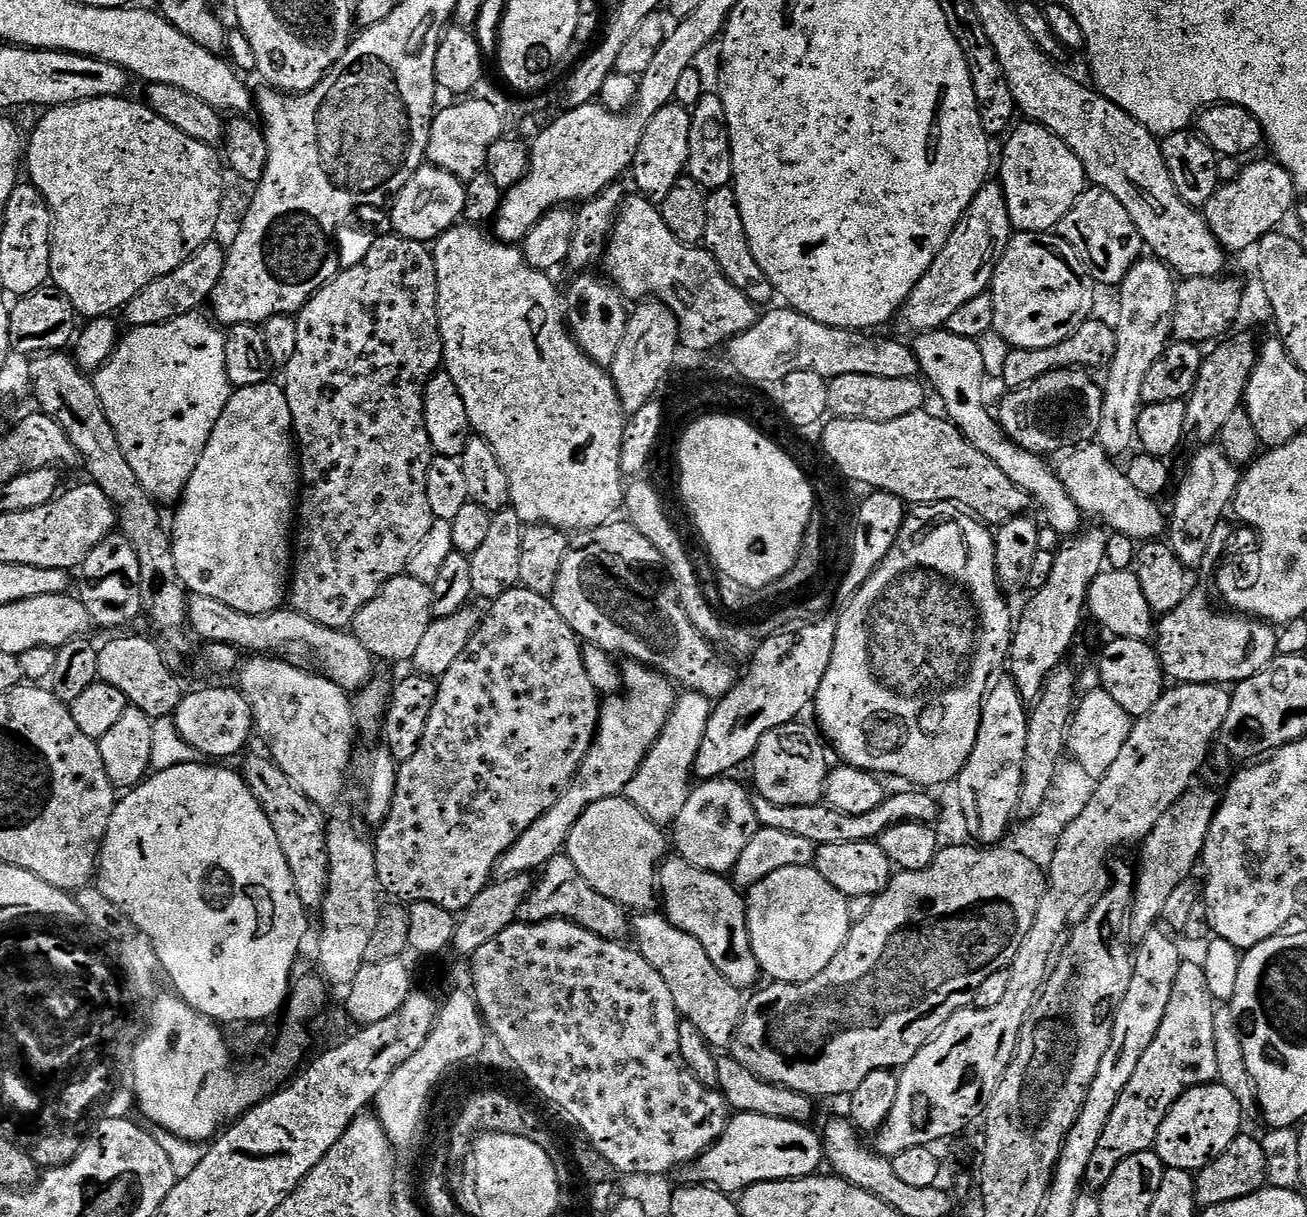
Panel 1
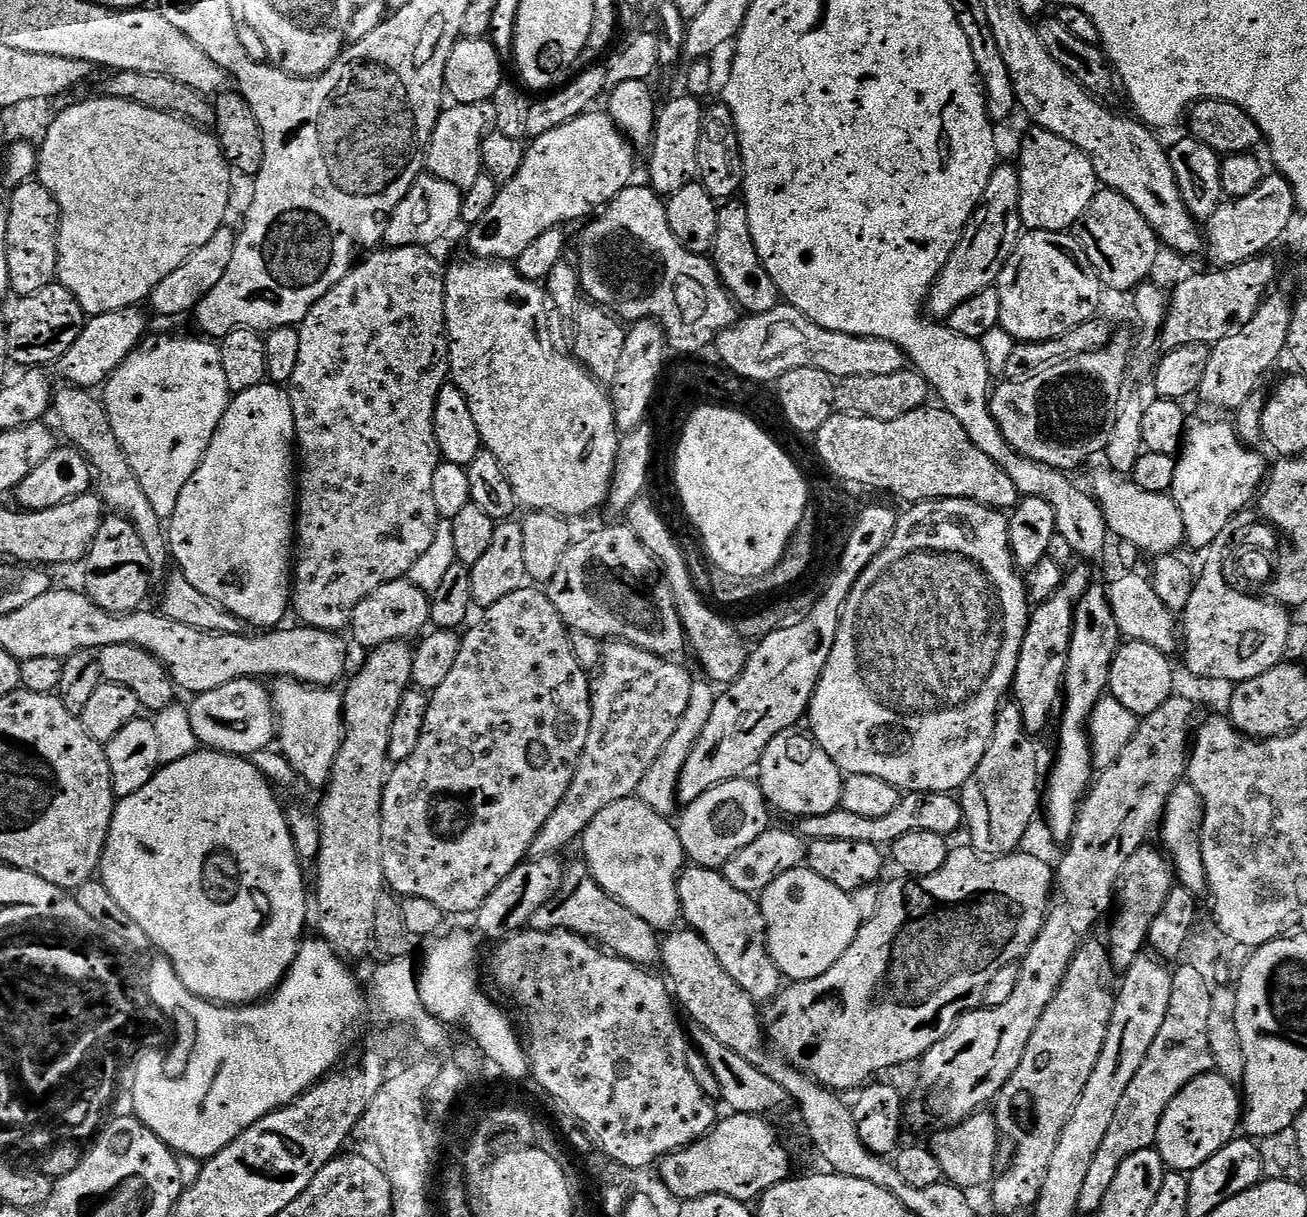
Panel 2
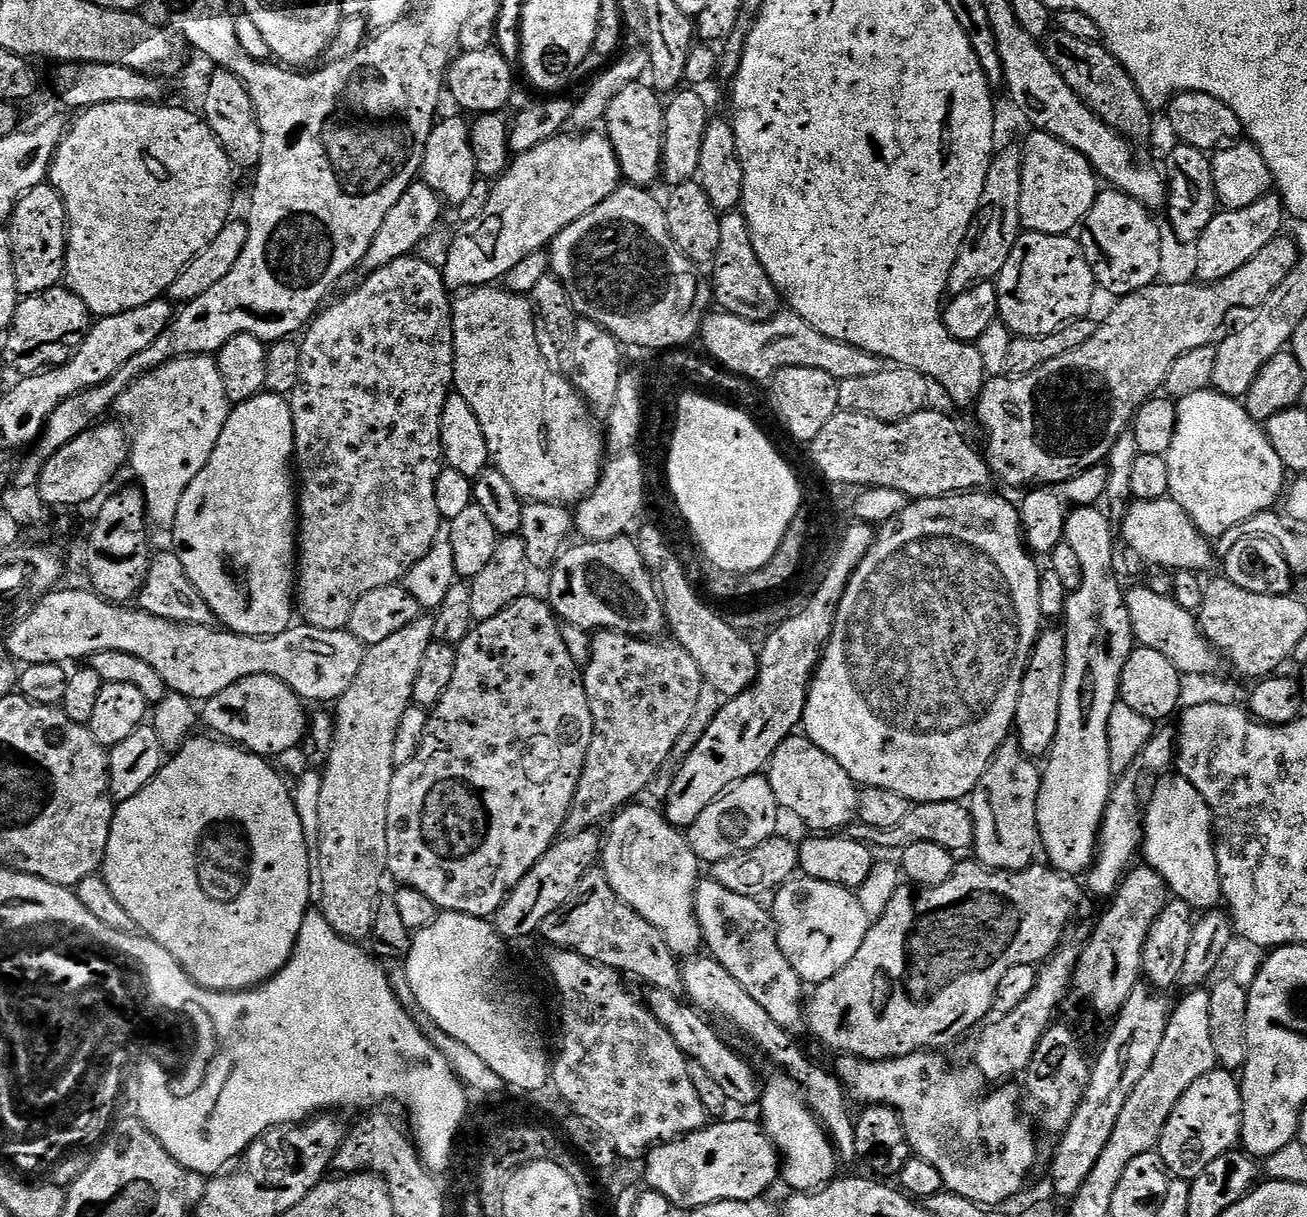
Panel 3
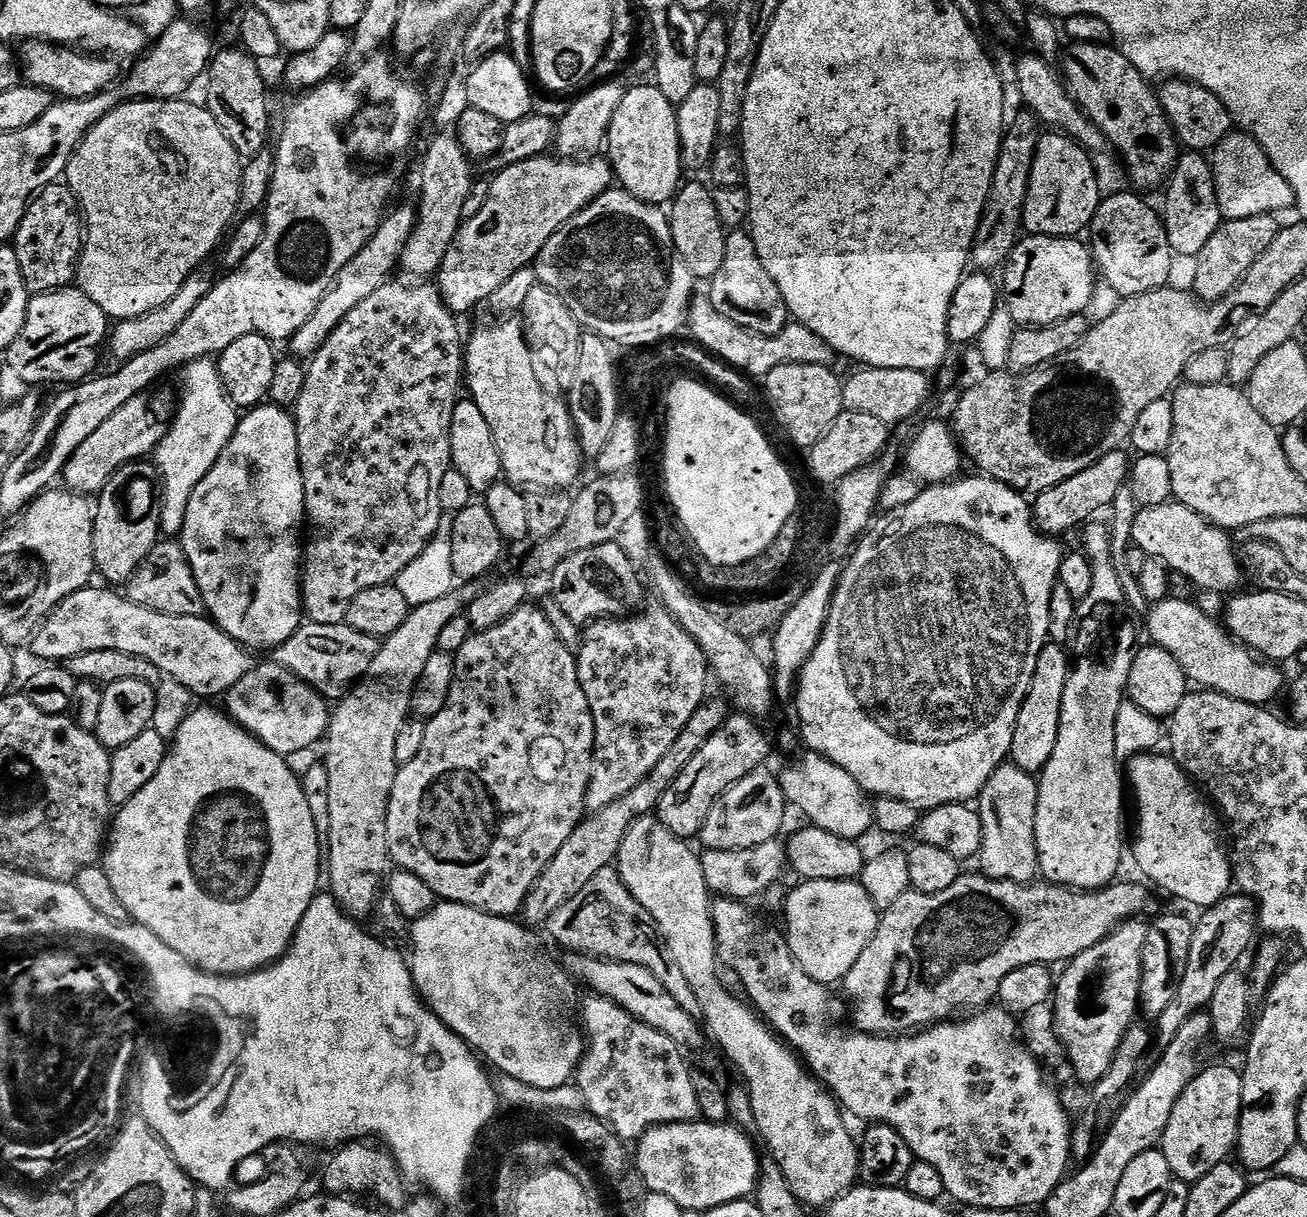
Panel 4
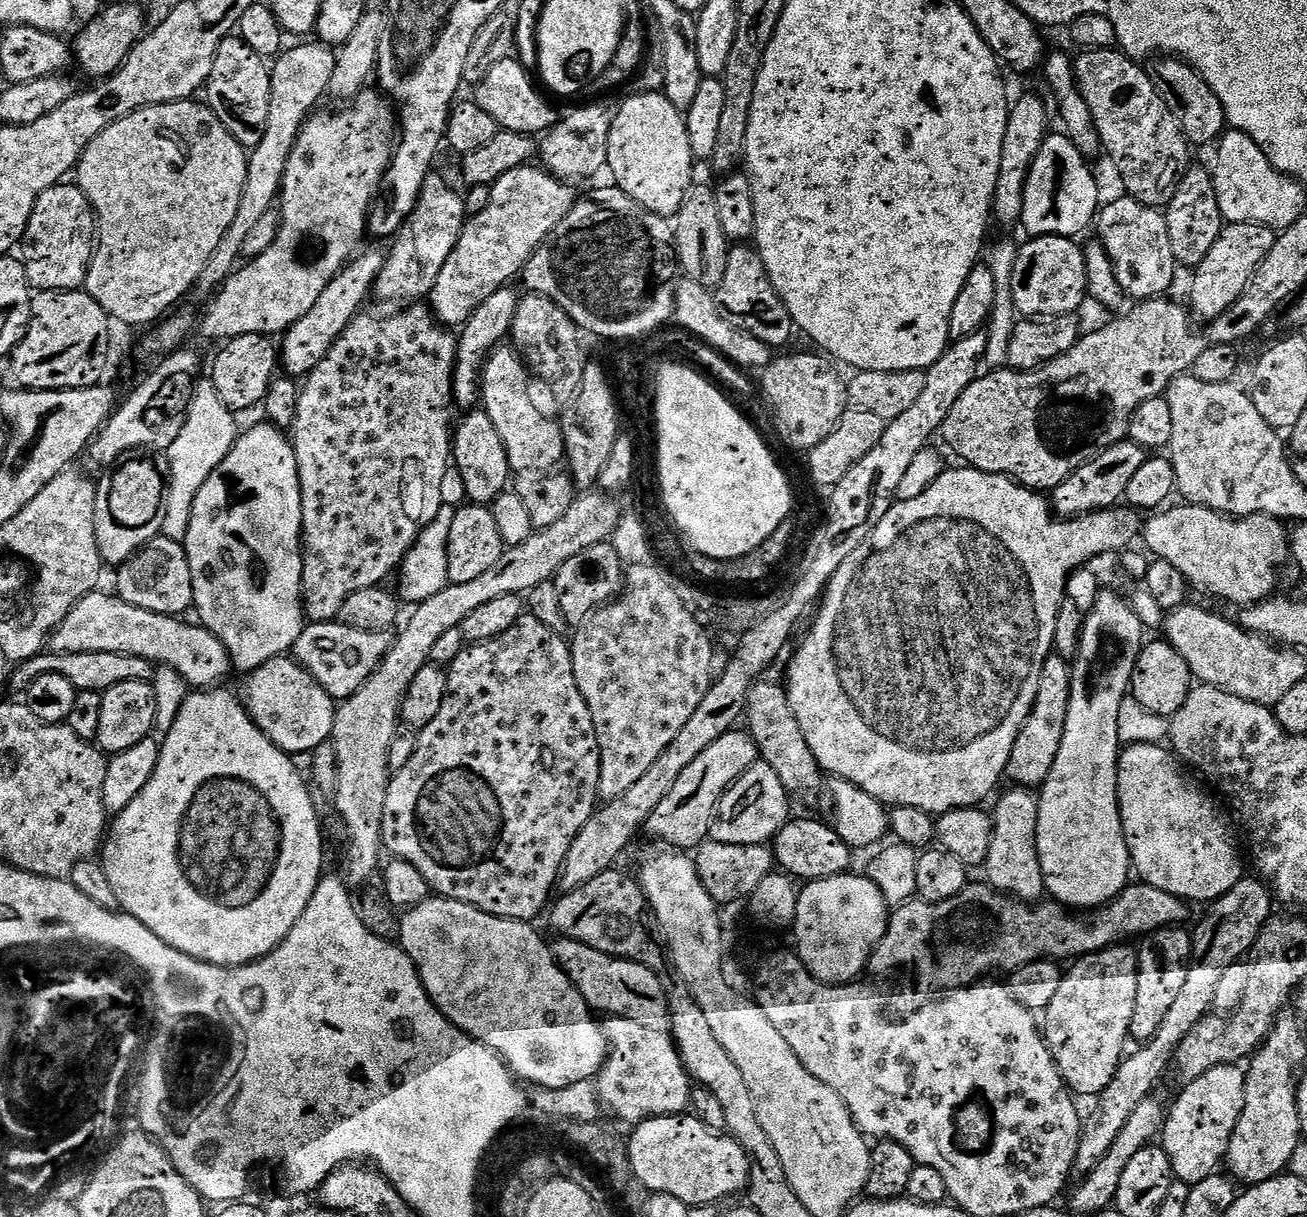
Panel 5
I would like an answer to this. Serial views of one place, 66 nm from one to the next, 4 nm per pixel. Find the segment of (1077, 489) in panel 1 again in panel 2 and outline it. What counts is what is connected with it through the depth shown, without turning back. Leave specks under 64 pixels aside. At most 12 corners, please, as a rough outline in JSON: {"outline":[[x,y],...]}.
{"outline":[[1108,466],[1092,484],[1109,533],[1144,554],[1185,543],[1171,495]]}

